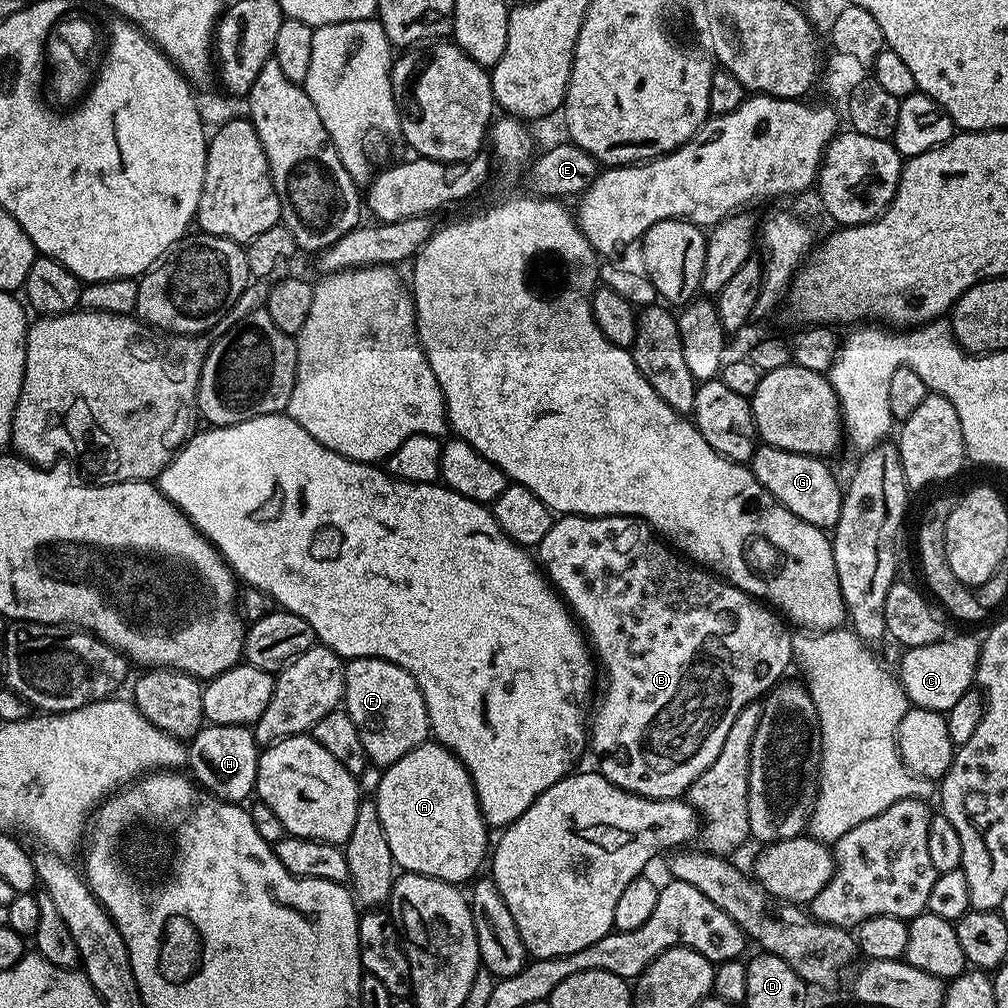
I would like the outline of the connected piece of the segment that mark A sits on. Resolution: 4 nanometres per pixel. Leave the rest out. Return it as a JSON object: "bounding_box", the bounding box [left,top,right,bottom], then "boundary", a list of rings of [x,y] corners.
{"bounding_box":[374,742,490,886],"boundary":[[[425,742],[402,754],[398,762],[387,765],[381,772],[384,773],[376,784],[374,799],[397,869],[438,878],[457,886],[463,885],[463,880],[471,881],[477,875],[475,872],[479,870],[480,863],[483,860],[485,863],[489,855],[490,829],[480,809],[474,782],[464,763],[445,744]]]}

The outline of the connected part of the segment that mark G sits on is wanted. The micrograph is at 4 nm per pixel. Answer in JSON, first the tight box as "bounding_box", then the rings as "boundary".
{"bounding_box":[750,443,844,530],"boundary":[[[766,443],[757,447],[752,455],[750,467],[754,478],[790,514],[798,514],[815,528],[831,530],[840,517],[840,507],[844,501],[841,485],[836,485],[836,476],[827,468],[825,461],[818,456],[807,456],[790,450],[775,448]]]}

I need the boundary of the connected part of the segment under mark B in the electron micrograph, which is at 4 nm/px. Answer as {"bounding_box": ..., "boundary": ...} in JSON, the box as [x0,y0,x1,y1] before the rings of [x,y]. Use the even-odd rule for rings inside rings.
{"bounding_box":[538,515,794,800],"boundary":[[[561,515],[550,526],[546,538],[542,538],[538,546],[539,567],[583,628],[595,659],[602,669],[603,679],[604,676],[608,679],[604,684],[604,693],[596,704],[596,713],[593,716],[591,713],[590,716],[590,752],[596,755],[595,767],[601,776],[614,782],[614,786],[651,800],[674,800],[683,797],[688,787],[714,762],[714,758],[718,758],[726,742],[726,734],[730,734],[730,726],[734,726],[738,714],[747,704],[759,701],[781,683],[785,679],[784,671],[787,670],[788,663],[791,665],[794,660],[793,633],[789,625],[767,603],[757,600],[755,596],[749,596],[741,588],[736,588],[711,571],[689,562],[667,546],[669,547],[653,529],[634,516],[566,515]]]}

